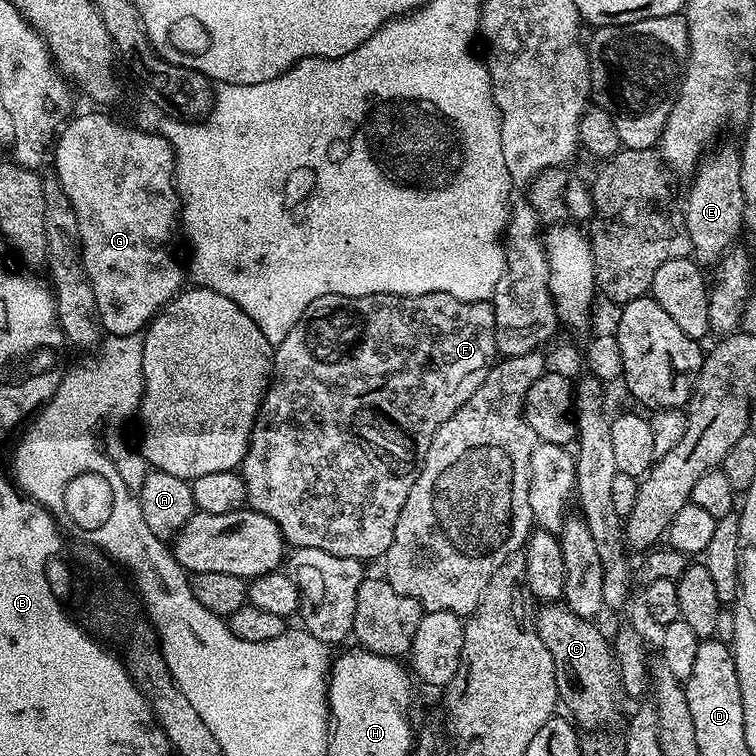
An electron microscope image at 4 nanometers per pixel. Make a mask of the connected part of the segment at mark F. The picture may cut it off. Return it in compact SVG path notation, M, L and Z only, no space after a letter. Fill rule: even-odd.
M431 292L421 296L398 294L366 294L365 296L323 296L310 306L294 322L290 334L274 348L274 379L260 403L256 425L248 440L248 449L238 469L244 483L244 499L247 507L258 514L266 514L280 528L285 541L293 549L313 548L326 550L326 554L338 554L338 558L354 558L361 562L379 561L394 542L394 526L398 514L410 494L410 486L416 481L416 473L423 461L432 436L482 386L489 368L497 355L495 344L495 316L487 300L466 302L450 294Z

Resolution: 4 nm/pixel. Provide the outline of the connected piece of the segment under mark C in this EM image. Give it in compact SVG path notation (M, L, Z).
M548 602L540 613L535 613L534 623L538 630L538 638L550 650L550 658L554 658L554 674L556 675L556 695L559 703L568 707L567 715L581 729L604 730L620 716L620 672L616 668L613 645L599 632L593 621L584 620L569 610L563 602Z

